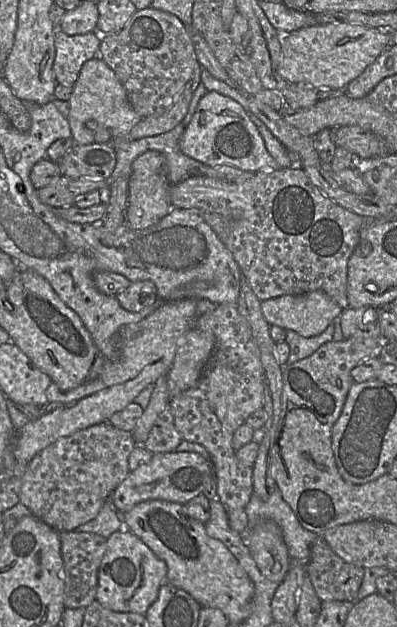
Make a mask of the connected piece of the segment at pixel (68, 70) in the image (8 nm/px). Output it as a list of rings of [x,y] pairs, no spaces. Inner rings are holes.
[[[57,29],[53,63],[57,84],[74,86],[83,64],[96,56],[99,57],[100,43],[101,35],[97,31],[66,35]]]

